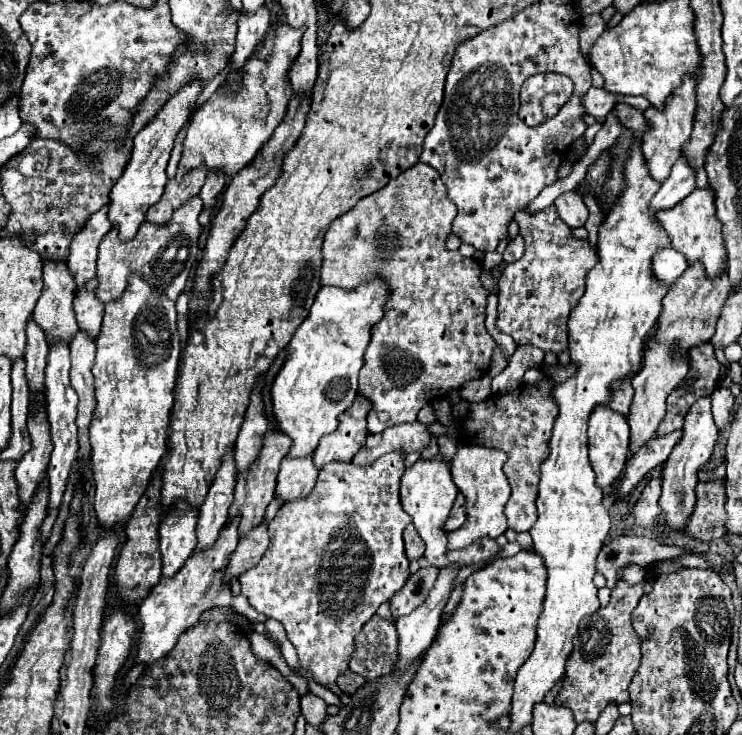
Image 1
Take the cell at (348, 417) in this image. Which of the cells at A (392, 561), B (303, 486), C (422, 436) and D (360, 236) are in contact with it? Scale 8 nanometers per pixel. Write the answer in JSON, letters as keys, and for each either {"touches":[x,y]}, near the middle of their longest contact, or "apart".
{"A":{"touches":[335,460]},"B":{"touches":[313,463]},"C":{"touches":[359,448]},"D":{"touches":[367,412]}}

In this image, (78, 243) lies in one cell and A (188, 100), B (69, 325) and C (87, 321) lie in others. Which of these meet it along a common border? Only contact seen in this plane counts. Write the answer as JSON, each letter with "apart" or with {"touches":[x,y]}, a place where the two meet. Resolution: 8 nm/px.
{"A":{"touches":[107,216]},"B":{"touches":[71,275]},"C":{"touches":[85,284]}}

